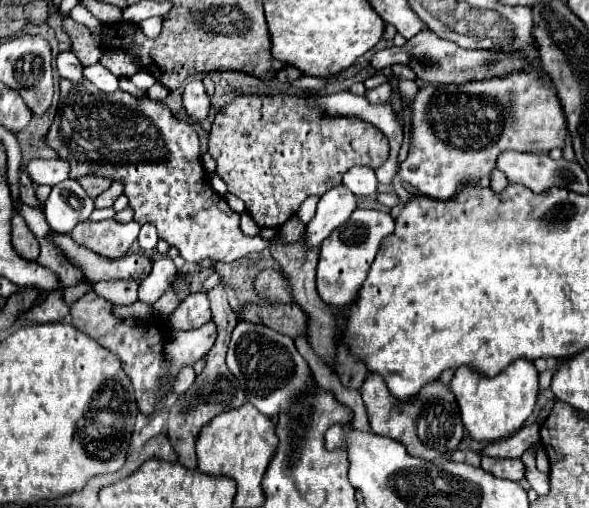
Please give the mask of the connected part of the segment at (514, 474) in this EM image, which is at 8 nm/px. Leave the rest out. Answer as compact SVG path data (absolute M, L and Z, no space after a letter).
M482 457L482 469L510 481L522 481L526 477L526 467L522 459L492 459Z

